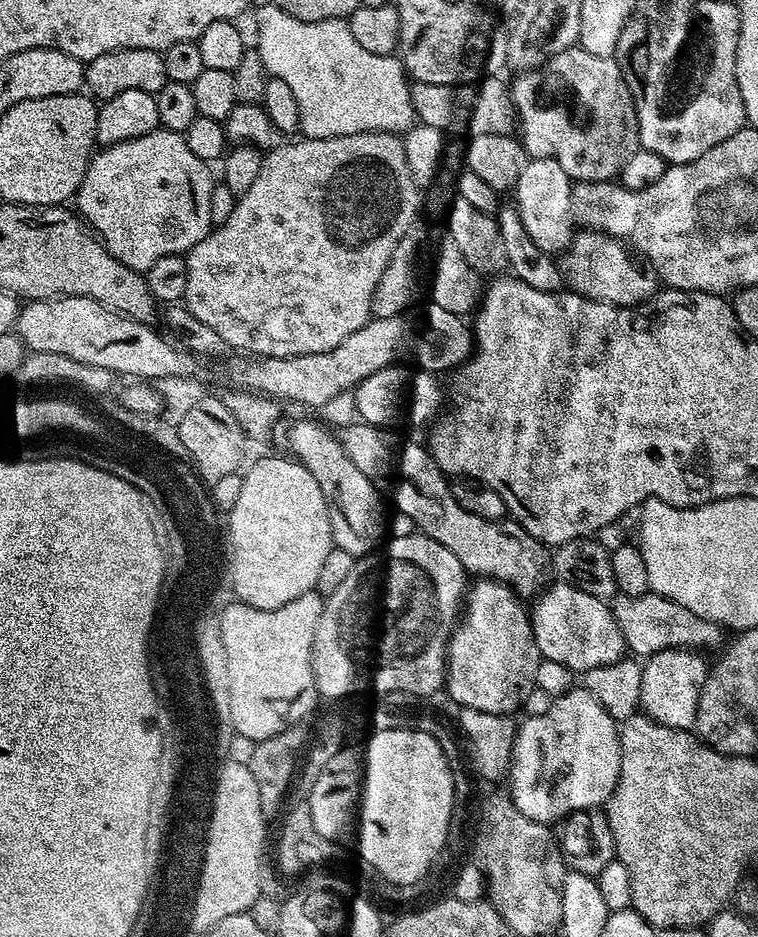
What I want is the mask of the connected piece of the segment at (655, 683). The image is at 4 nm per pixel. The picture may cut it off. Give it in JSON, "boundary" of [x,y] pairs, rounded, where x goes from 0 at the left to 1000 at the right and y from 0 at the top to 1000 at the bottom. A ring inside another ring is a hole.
{"boundary":[[[885,692],[864,696],[848,705],[846,715],[846,745],[843,755],[848,763],[856,764],[863,771],[885,777],[912,778],[918,771],[922,742],[926,741],[927,728],[935,717],[935,705],[929,705],[922,695],[910,692]]]}

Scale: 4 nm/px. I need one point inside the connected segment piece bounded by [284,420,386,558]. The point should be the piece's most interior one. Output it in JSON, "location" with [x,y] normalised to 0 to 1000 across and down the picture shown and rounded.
{"location":[468,541]}

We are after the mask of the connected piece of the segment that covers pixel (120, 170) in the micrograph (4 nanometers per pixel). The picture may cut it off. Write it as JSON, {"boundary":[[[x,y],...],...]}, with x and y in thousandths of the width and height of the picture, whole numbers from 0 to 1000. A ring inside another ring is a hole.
{"boundary":[[[207,136],[191,145],[133,157],[116,172],[116,180],[98,210],[98,222],[161,284],[190,292],[208,275],[247,271],[280,247],[277,211],[282,192],[274,181],[276,176],[256,166],[239,142]]]}

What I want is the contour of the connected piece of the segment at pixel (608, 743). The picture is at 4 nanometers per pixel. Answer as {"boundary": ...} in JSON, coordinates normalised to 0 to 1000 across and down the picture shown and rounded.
{"boundary":[[[757,732],[747,741],[732,744],[719,762],[693,765],[690,769],[690,773],[686,773],[679,780],[675,796],[675,812],[673,813],[670,825],[670,834],[673,832],[670,845],[679,859],[683,860],[683,864],[687,864],[694,873],[701,873],[712,878],[731,879],[743,875],[753,868],[784,864],[798,859],[805,847],[809,846],[810,839],[814,838],[815,822],[819,821],[819,794],[814,769],[806,765],[803,760],[798,758],[797,753],[789,749],[788,745],[770,733]]]}

